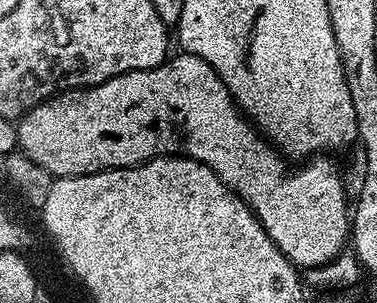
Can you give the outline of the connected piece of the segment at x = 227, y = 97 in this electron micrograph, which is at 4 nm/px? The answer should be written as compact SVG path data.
M186 54L170 58L144 72L126 72L92 88L73 88L24 112L17 124L18 147L52 177L84 176L110 168L131 168L154 156L188 156L209 166L255 212L261 226L285 254L285 258L303 270L329 263L344 251L349 240L349 200L339 172L327 158L311 158L304 168L290 176L288 161L239 111L225 82L200 56Z

